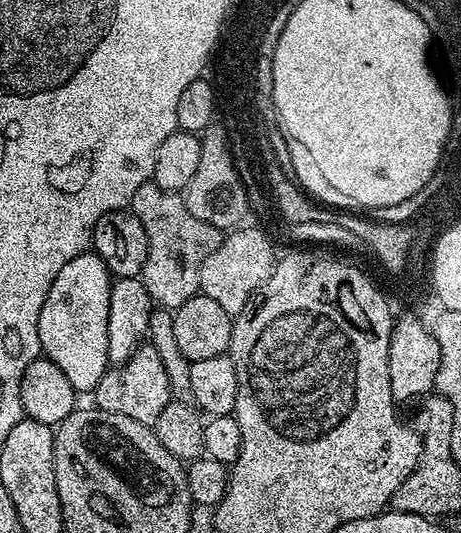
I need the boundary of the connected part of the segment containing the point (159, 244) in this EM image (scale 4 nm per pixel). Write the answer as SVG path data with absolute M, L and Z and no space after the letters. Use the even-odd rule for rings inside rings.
M155 181L141 184L133 192L130 211L141 220L147 237L147 255L141 275L152 303L163 308L177 308L194 294L200 293L199 269L207 257L223 243L224 231L205 224L189 212L182 193L161 189Z

